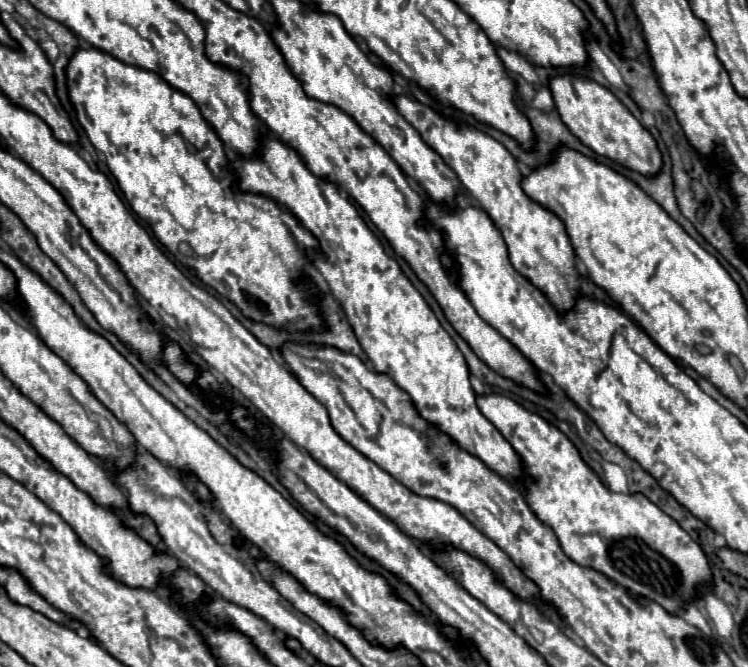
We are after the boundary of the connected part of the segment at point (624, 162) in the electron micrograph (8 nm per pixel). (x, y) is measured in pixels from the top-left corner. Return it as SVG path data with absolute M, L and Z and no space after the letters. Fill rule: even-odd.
M555 76L551 78L551 94L557 104L557 112L573 136L581 140L583 146L591 148L597 156L619 162L621 166L639 172L647 178L657 176L663 166L663 156L657 148L655 138L637 122L637 118L603 86L579 78L579 76Z

